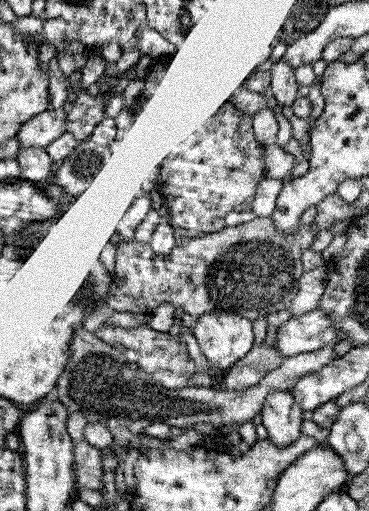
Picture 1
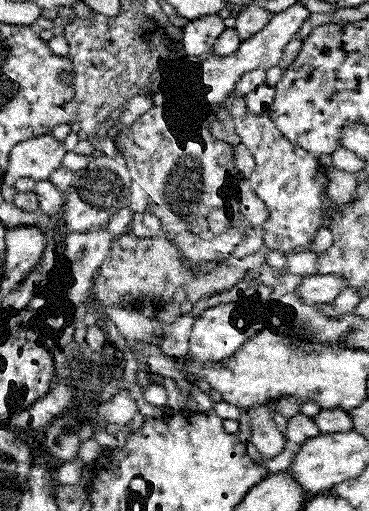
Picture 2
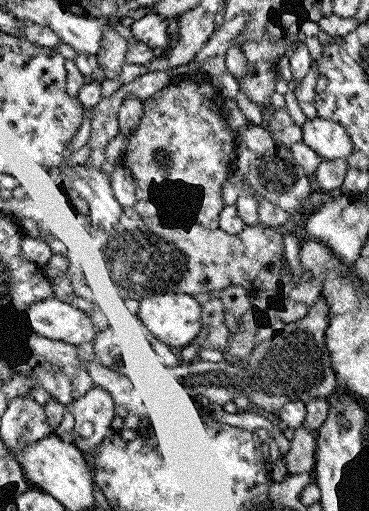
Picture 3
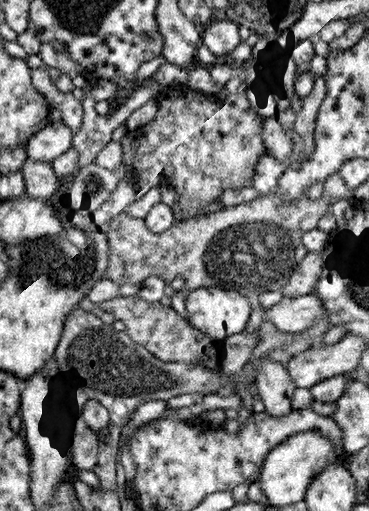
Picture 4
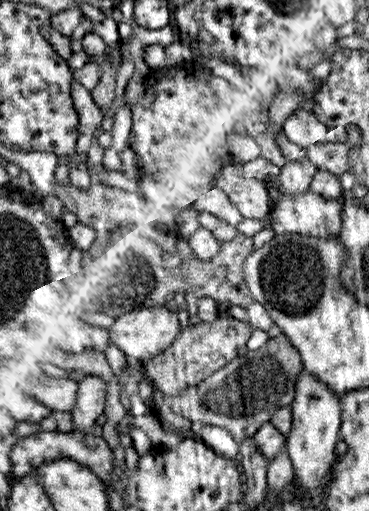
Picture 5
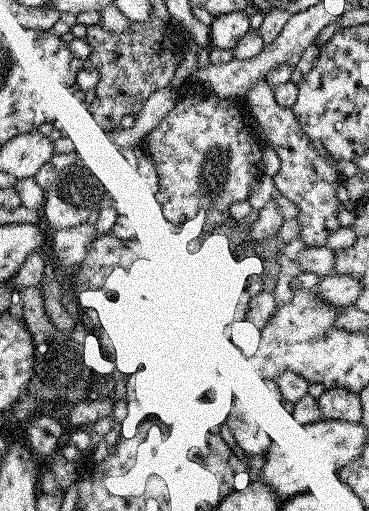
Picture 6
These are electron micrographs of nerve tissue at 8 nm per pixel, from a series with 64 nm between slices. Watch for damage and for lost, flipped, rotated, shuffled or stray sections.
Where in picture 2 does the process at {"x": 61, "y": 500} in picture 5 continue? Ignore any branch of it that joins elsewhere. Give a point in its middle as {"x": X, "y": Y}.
{"x": 330, "y": 459}

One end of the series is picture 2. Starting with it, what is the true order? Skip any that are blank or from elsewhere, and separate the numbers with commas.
2, 6, 3, 1, 4, 5

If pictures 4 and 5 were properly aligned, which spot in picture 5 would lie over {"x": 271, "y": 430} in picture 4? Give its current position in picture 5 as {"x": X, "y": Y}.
{"x": 92, "y": 452}

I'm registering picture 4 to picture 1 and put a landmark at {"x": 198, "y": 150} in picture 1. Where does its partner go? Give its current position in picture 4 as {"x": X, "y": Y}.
{"x": 169, "y": 144}

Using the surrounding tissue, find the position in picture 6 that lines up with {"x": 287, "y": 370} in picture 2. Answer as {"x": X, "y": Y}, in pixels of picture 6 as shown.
{"x": 290, "y": 353}

